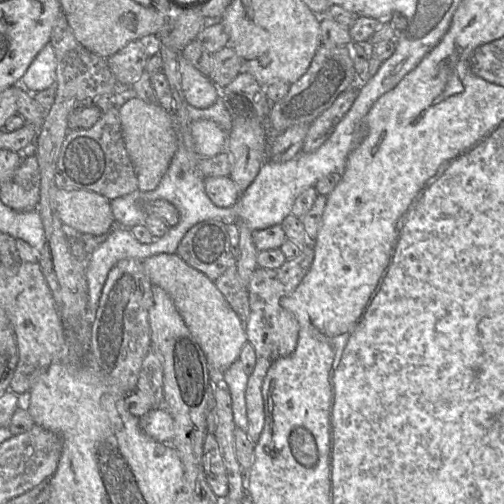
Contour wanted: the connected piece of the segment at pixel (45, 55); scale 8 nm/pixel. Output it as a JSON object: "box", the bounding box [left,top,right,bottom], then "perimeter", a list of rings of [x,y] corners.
{"box":[20,42,56,94],"perimeter":[[[48,42],[36,55],[20,84],[34,94],[45,90],[55,84],[56,80],[56,57],[54,47]]]}

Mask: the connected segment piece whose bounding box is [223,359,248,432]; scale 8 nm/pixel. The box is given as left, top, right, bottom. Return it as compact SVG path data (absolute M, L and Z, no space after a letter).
M237 359L233 364L223 371L224 380L231 396L231 408L235 426L246 432L247 415L245 403L245 390L248 374Z

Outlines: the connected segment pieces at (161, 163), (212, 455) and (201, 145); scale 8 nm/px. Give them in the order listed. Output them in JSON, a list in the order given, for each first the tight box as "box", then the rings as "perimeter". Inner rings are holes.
[{"box":[119,96,177,190],"perimeter":[[[137,96],[119,107],[122,135],[127,153],[133,163],[138,181],[138,190],[154,190],[168,170],[177,150],[175,120],[170,111],[159,103],[149,104]]]},{"box":[202,433,228,499],"perimeter":[[[207,433],[202,451],[202,467],[205,479],[218,499],[228,493],[227,475],[223,457],[214,433]]]},{"box":[191,120,228,157],"perimeter":[[[211,120],[192,121],[191,134],[199,157],[213,157],[226,151],[228,134]]]}]

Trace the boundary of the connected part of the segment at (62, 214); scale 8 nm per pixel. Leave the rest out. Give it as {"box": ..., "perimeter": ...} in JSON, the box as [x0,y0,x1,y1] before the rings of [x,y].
{"box":[55,189,116,235],"perimeter":[[[58,189],[55,209],[67,230],[80,235],[105,235],[116,225],[110,200],[92,191]]]}

